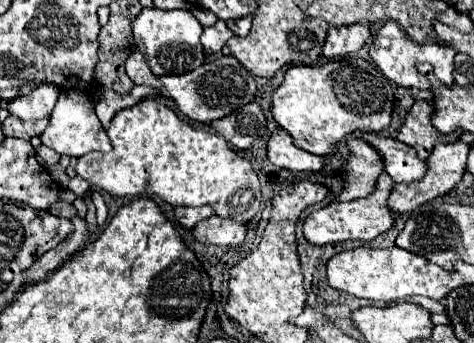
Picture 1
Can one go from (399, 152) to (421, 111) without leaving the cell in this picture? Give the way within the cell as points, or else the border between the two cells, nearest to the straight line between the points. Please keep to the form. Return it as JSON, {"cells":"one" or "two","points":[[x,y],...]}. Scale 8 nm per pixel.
{"cells":"two","points":[[394,136],[401,143],[406,143],[413,147],[417,152],[417,157],[425,162]]}

